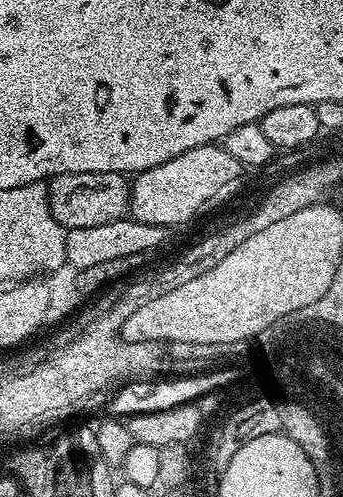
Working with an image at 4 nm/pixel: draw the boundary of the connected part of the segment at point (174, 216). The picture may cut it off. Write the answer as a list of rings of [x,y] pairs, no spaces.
[[[218,143],[188,149],[188,153],[180,153],[180,157],[172,157],[172,161],[166,161],[164,165],[133,176],[130,215],[142,223],[167,229],[190,223],[197,215],[206,215],[236,198],[242,187],[242,172],[242,163]]]

